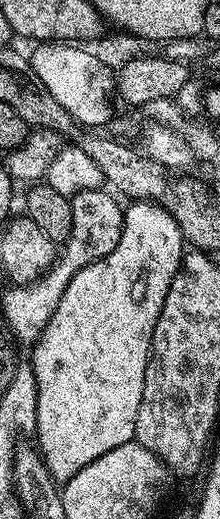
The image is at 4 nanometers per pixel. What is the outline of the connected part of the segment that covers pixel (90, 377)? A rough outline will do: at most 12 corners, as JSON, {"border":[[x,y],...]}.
{"border":[[160,204],[71,279],[29,367],[56,482],[134,441],[185,241]]}

